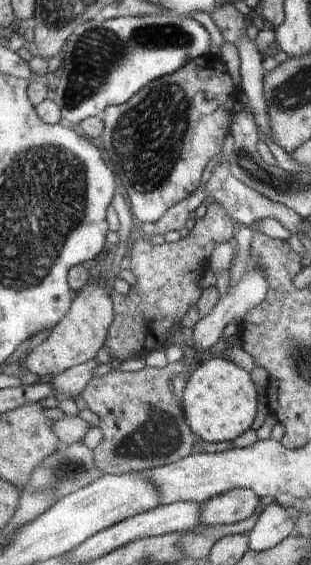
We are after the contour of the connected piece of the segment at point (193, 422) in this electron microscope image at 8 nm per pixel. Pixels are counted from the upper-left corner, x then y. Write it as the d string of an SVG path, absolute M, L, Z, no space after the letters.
M208 356L196 364L194 371L190 374L184 389L182 403L184 404L184 409L186 409L186 421L189 422L190 429L194 433L198 433L199 439L209 443L232 441L238 435L242 435L254 423L256 403L258 403L256 401L256 389L254 389L254 383L252 383L250 375L244 369L236 367L234 363L230 363L230 360L213 359Z

